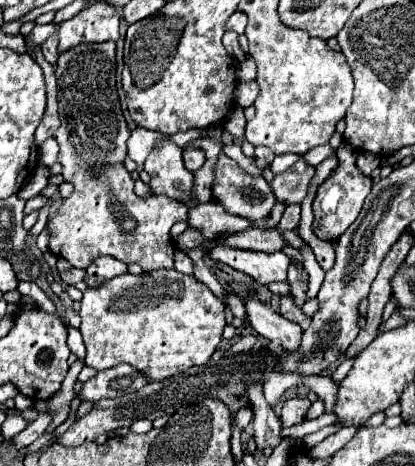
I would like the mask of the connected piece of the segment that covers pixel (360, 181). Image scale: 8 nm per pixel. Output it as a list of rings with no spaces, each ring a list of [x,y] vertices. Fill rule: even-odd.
[[[342,144],[338,148],[338,160],[340,160],[338,170],[318,188],[318,194],[314,200],[314,218],[316,218],[314,234],[326,242],[336,242],[340,234],[346,232],[348,224],[352,224],[358,218],[360,208],[372,188],[372,180],[356,168],[356,150],[352,146]]]

